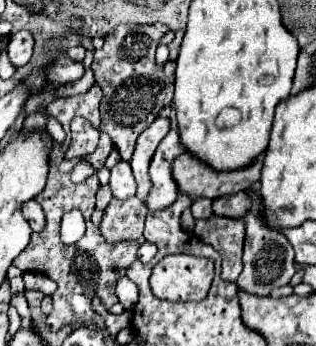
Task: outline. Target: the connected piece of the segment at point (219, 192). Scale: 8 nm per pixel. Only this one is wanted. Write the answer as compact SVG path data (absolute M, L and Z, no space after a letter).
M183 153L173 163L173 177L179 185L179 191L189 193L191 199L195 197L215 199L215 197L223 197L223 195L237 193L251 187L261 177L263 157L265 153L261 153L259 157L253 159L251 165L241 169L217 171L205 161L197 159L195 155Z

